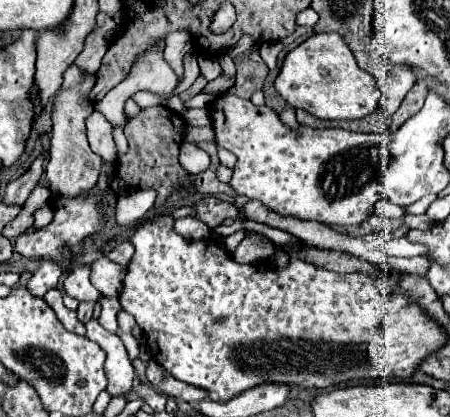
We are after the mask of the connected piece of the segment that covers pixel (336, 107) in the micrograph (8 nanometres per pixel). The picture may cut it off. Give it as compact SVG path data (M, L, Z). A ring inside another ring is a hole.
M316 33L302 45L292 49L282 63L274 87L288 105L304 109L318 119L330 121L364 119L378 109L382 97L376 79L366 71L358 69L352 51L336 33Z

